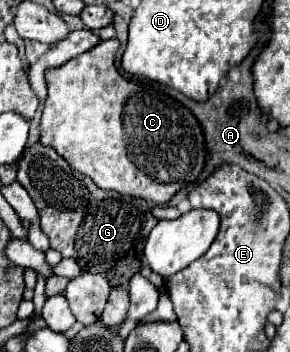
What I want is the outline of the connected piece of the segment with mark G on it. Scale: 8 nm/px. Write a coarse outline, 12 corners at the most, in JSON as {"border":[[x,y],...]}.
{"border":[[34,143],[16,181],[50,247],[106,273],[158,223]]}

